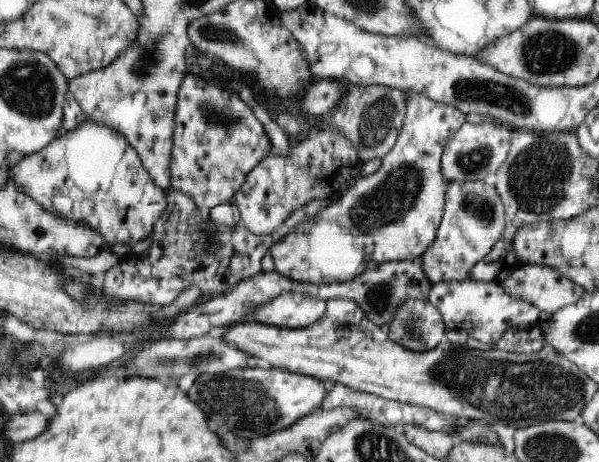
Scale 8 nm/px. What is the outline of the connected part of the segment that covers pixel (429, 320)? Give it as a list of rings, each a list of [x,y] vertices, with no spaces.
[[[406,299],[386,327],[390,338],[411,352],[428,352],[445,340],[442,314],[422,299]]]

